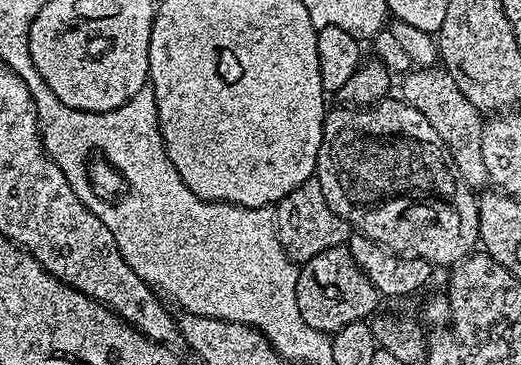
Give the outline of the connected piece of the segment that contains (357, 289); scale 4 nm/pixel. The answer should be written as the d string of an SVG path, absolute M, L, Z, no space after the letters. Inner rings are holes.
M337 245L328 251L320 251L320 255L301 262L296 279L296 307L300 307L300 315L304 323L308 323L308 327L327 335L333 335L336 331L340 331L340 327L348 327L348 323L366 321L374 317L380 309L378 301L380 302L380 295L376 287L372 287L364 271L360 271L356 259L352 259L346 245Z

